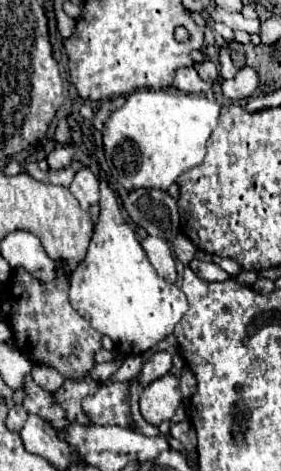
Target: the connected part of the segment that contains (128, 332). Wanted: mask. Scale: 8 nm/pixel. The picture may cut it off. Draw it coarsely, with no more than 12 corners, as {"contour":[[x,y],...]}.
{"contour":[[113,191],[69,303],[123,355],[173,333],[187,297],[157,275]]}

